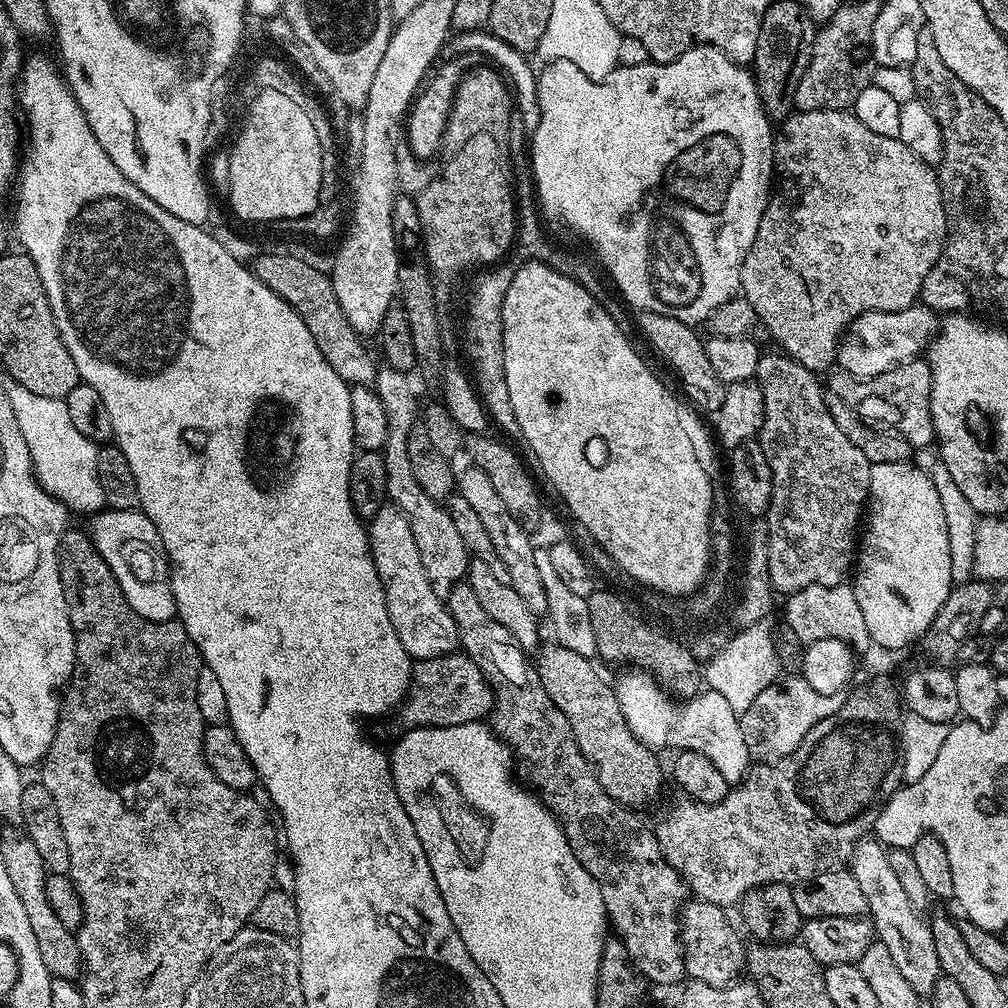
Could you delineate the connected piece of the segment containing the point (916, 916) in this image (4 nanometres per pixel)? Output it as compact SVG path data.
M865 838L856 843L856 849L850 857L850 871L854 882L866 897L868 916L872 921L875 939L881 940L890 950L895 965L910 982L916 995L924 998L934 990L934 982L942 975L938 962L938 950L934 950L934 938L927 919L923 920L921 913L910 906L910 898L906 898L906 890L898 882L898 874L890 867L889 849L875 838Z

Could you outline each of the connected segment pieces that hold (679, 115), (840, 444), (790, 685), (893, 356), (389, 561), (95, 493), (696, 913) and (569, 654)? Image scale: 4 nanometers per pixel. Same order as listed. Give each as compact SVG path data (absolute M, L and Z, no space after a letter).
M712 44L688 48L681 56L665 64L647 62L621 67L602 81L586 78L574 62L549 60L543 66L545 68L540 68L536 77L541 120L530 134L532 172L536 175L536 192L540 195L541 206L554 219L561 220L566 227L573 228L592 243L593 250L608 267L613 282L620 287L619 295L632 308L666 314L670 318L678 318L678 322L683 324L703 325L714 309L740 292L742 262L750 246L754 246L754 234L758 234L758 222L762 222L762 214L774 184L774 124L764 113L755 75L745 65L735 64L726 58L726 54Z
M779 351L761 355L754 377L762 390L764 417L758 443L772 475L772 501L766 513L768 524L769 582L777 593L791 594L806 586L834 586L845 583L858 548L858 529L868 503L873 464L838 430L828 409L825 389L817 373Z
M783 675L764 688L752 704L739 713L742 738L749 755L756 760L765 759L766 746L769 757L779 758L790 754L801 744L802 738L822 717L833 716L847 700L847 693L820 694L809 686L801 675Z
M919 302L893 312L864 312L844 329L836 345L836 364L860 380L869 380L917 359L931 345L937 331L937 313Z
M385 506L378 510L376 517L370 521L370 543L372 545L372 561L384 587L386 610L390 614L390 622L394 622L394 630L413 661L448 656L457 651L460 635L456 629L454 618L448 612L447 603L432 589L430 578L426 578L426 570L422 566L422 558L418 554L418 542L414 542L410 522L399 508Z
M13 383L10 388L12 397L12 409L14 419L20 424L22 438L28 440L30 458L34 465L36 481L38 481L46 491L57 497L64 504L68 505L73 513L92 512L96 514L102 508L102 493L100 491L100 479L98 478L98 454L100 448L94 446L93 441L85 440L82 434L74 430L74 426L68 423L68 415L63 408L61 401L44 400L42 394L30 394L26 386Z
M695 898L689 899L682 909L680 945L684 948L684 970L691 979L706 986L725 988L746 968L746 944L740 941L735 926L728 921L728 914L717 904Z
M554 640L543 644L537 649L536 660L534 658L539 680L550 700L570 722L575 742L588 764L592 765L602 790L606 790L610 798L625 806L637 806L636 804L654 799L664 780L666 784L665 773L664 776L660 773L660 764L656 761L657 753L640 743L629 730L616 701L613 685L603 680L589 657L576 654Z

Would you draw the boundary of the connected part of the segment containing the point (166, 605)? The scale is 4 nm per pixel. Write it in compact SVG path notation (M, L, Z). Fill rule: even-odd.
M104 510L93 520L96 521L90 529L92 542L106 566L110 566L114 578L118 578L126 602L130 602L133 610L147 620L166 622L173 619L176 616L176 599L172 593L170 561L154 522L150 522L148 515L139 510Z

